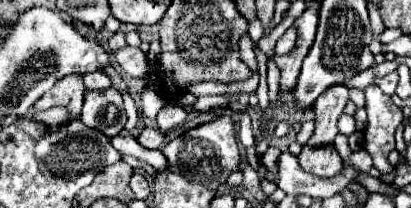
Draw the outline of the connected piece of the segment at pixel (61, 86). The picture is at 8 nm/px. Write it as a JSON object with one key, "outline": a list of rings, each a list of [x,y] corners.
{"outline":[[[74,74],[74,76],[64,76],[62,80],[58,80],[54,84],[54,88],[50,88],[50,92],[46,92],[46,96],[42,96],[40,100],[34,102],[36,110],[48,110],[52,106],[66,106],[70,110],[70,118],[78,118],[80,110],[82,110],[82,100],[84,100],[84,84],[82,84],[82,76]]]}

